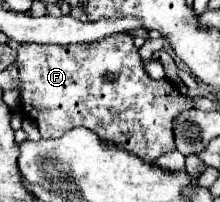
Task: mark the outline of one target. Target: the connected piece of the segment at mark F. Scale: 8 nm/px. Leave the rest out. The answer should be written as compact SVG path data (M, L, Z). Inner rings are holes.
M117 33L95 43L79 43L79 45L37 45L25 43L17 51L17 63L21 71L21 87L19 93L23 97L23 113L39 125L41 137L53 139L61 137L73 127L87 127L95 131L101 139L109 139L119 143L121 147L141 155L147 163L157 161L163 153L175 149L173 143L173 117L181 111L191 109L191 97L183 97L179 89L167 79L151 79L143 69L143 61L133 45L133 35ZM105 73L117 73L115 81L105 81Z

